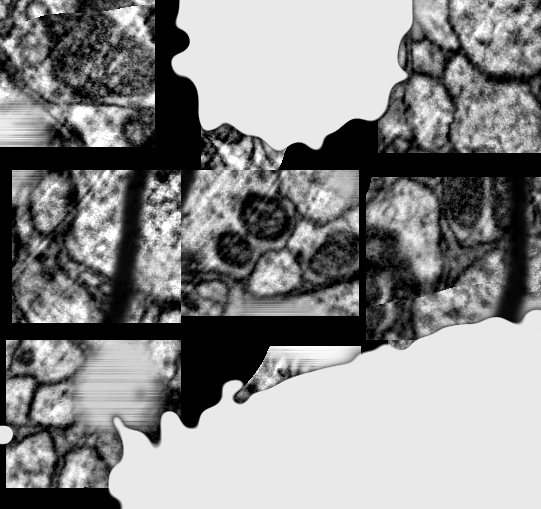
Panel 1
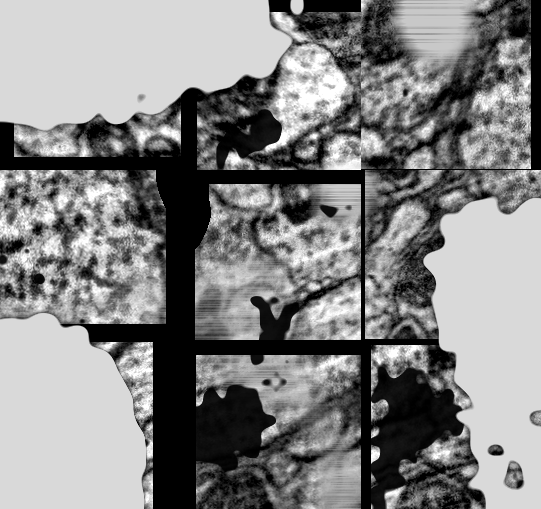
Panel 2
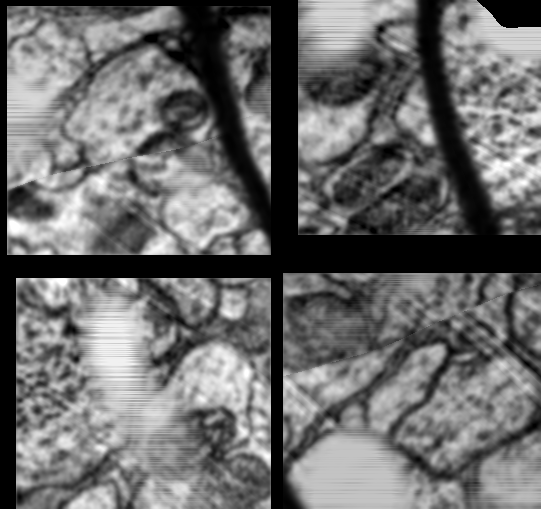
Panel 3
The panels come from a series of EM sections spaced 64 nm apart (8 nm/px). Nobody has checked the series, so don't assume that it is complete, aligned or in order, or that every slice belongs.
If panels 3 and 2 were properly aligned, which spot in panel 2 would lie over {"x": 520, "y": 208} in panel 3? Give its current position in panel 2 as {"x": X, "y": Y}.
{"x": 477, "y": 85}

